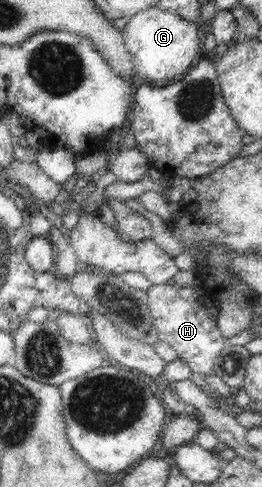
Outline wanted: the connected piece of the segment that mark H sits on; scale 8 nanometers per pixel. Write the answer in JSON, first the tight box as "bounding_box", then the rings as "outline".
{"bounding_box":[147,284,225,376],"outline":[[[164,284],[152,285],[147,291],[149,296],[148,309],[158,336],[162,342],[166,342],[177,352],[178,359],[184,359],[192,372],[205,376],[215,374],[215,362],[217,354],[225,347],[225,338],[219,330],[216,318],[210,315],[199,301],[188,301],[178,293],[177,286]]]}

